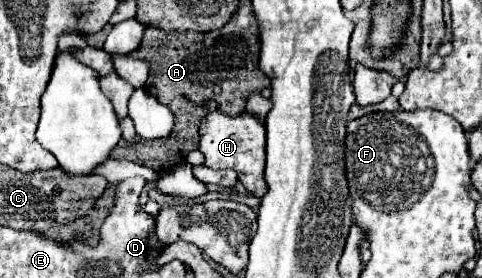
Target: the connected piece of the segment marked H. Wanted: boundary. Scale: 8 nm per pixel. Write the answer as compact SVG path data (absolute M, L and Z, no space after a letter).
M212 111L200 123L200 141L198 151L204 155L204 165L212 169L234 169L238 181L254 197L264 197L268 191L264 181L264 161L266 161L266 129L256 115L240 113L236 117L222 111Z

